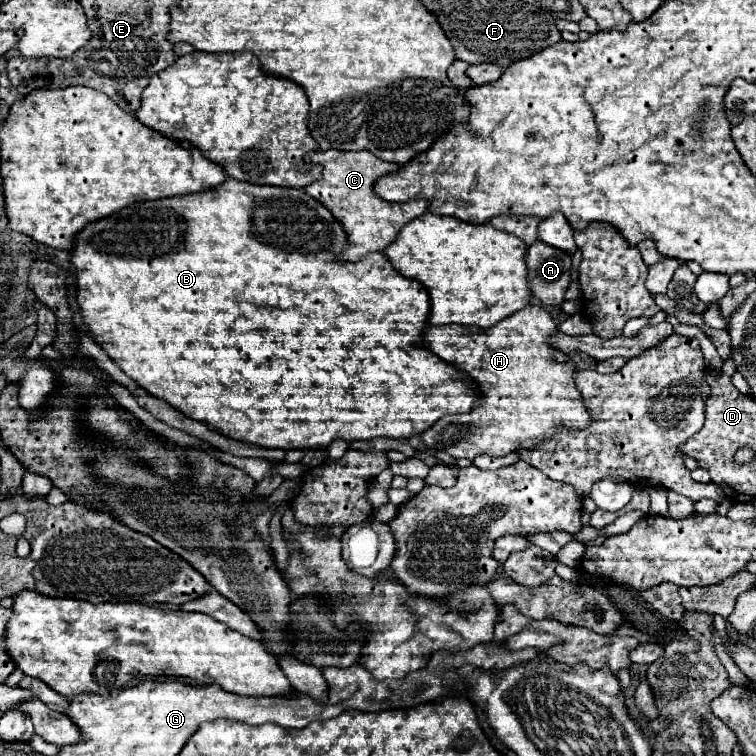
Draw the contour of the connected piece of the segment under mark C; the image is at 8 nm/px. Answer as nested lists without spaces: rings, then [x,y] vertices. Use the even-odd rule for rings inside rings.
[[[325,150],[325,152],[309,152],[305,156],[307,162],[315,162],[323,166],[323,178],[315,180],[305,188],[309,196],[319,200],[323,206],[331,210],[331,214],[343,224],[349,234],[351,246],[343,250],[341,258],[349,262],[359,262],[367,252],[383,252],[399,234],[399,230],[411,222],[413,218],[429,212],[429,202],[405,202],[395,204],[379,198],[375,194],[375,182],[381,176],[387,176],[399,168],[399,164],[383,162],[371,152],[345,152],[345,150]]]

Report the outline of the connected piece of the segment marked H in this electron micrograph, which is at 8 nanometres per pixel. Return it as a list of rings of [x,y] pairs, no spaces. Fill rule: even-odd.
[[[531,304],[515,314],[511,314],[507,320],[501,320],[489,330],[473,328],[473,326],[429,326],[425,330],[427,348],[431,348],[439,358],[455,364],[459,370],[463,370],[483,392],[481,404],[471,414],[457,414],[457,416],[445,416],[435,422],[427,432],[421,434],[423,442],[429,448],[445,450],[453,458],[469,458],[487,454],[487,456],[507,456],[513,450],[521,448],[535,448],[543,440],[557,434],[557,428],[565,426],[569,430],[585,430],[591,426],[593,416],[585,408],[583,396],[575,386],[575,362],[561,352],[559,348],[553,348],[547,340],[555,336],[559,330],[555,318],[537,304]]]

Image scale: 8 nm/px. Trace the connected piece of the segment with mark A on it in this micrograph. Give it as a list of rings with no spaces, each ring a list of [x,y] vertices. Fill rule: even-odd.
[[[537,240],[527,250],[527,268],[533,296],[545,306],[561,306],[571,282],[571,256]]]

